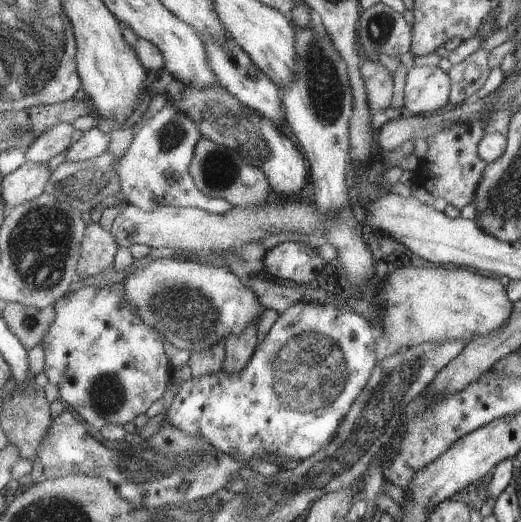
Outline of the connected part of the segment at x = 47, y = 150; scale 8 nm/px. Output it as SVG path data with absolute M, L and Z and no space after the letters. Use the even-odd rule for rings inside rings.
M60 123L42 132L38 140L25 150L25 162L47 164L52 158L66 151L72 145L72 133L75 131L72 123Z

